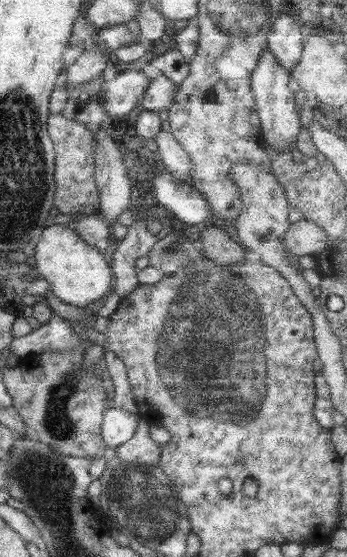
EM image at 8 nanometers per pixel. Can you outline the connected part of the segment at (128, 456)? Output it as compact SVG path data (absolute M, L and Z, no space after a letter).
M141 416L139 427L134 436L116 449L117 457L132 466L140 464L159 465L161 445L152 440L151 427L151 422Z

